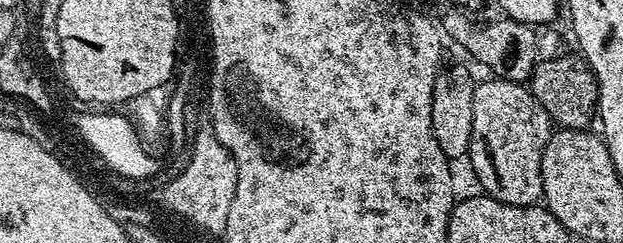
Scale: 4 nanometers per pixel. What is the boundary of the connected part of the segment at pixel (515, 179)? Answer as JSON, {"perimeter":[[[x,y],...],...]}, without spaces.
{"perimeter":[[[504,78],[485,80],[473,89],[475,102],[471,114],[471,146],[469,158],[474,163],[475,171],[482,182],[484,195],[495,198],[511,206],[527,206],[536,204],[542,199],[543,174],[540,166],[543,161],[544,148],[549,143],[550,136],[555,131],[555,125],[550,120],[547,110],[533,96],[524,83],[509,81]]]}

